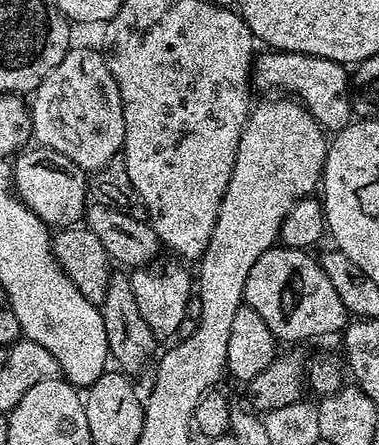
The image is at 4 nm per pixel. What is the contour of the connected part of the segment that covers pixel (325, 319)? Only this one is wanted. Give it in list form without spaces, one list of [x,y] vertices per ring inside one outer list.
[[[275,244],[263,252],[260,260],[252,264],[252,272],[248,272],[248,280],[244,284],[244,302],[256,312],[260,312],[264,324],[274,333],[279,343],[306,342],[309,338],[322,338],[325,334],[345,331],[348,325],[348,315],[336,288],[332,288],[332,280],[324,272],[321,261],[313,258],[313,253],[304,250],[294,250],[291,246]]]

